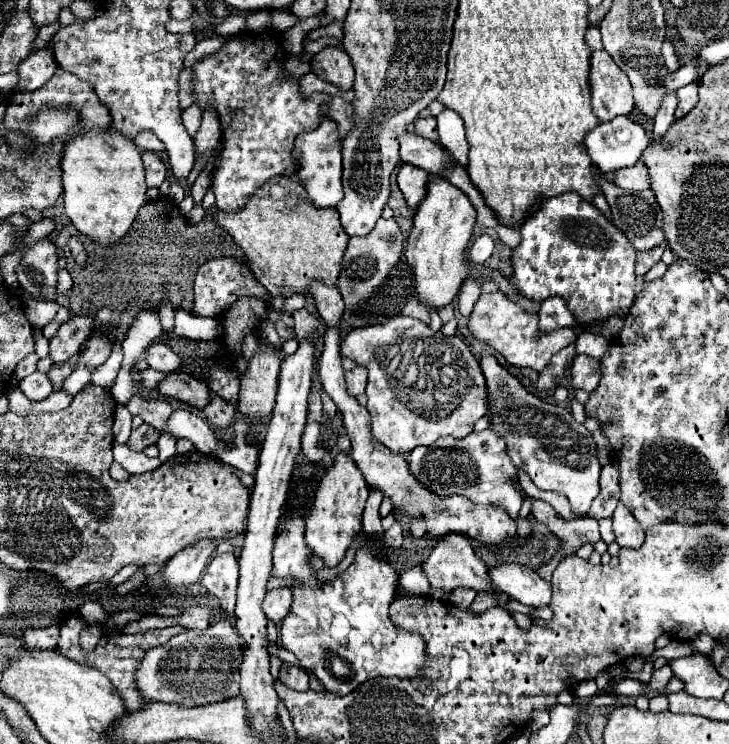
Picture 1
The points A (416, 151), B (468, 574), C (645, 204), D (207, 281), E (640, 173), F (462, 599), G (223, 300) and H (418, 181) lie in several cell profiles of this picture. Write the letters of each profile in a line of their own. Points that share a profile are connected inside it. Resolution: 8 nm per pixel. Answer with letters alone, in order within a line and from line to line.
A
B
C
D G
E
F
H

